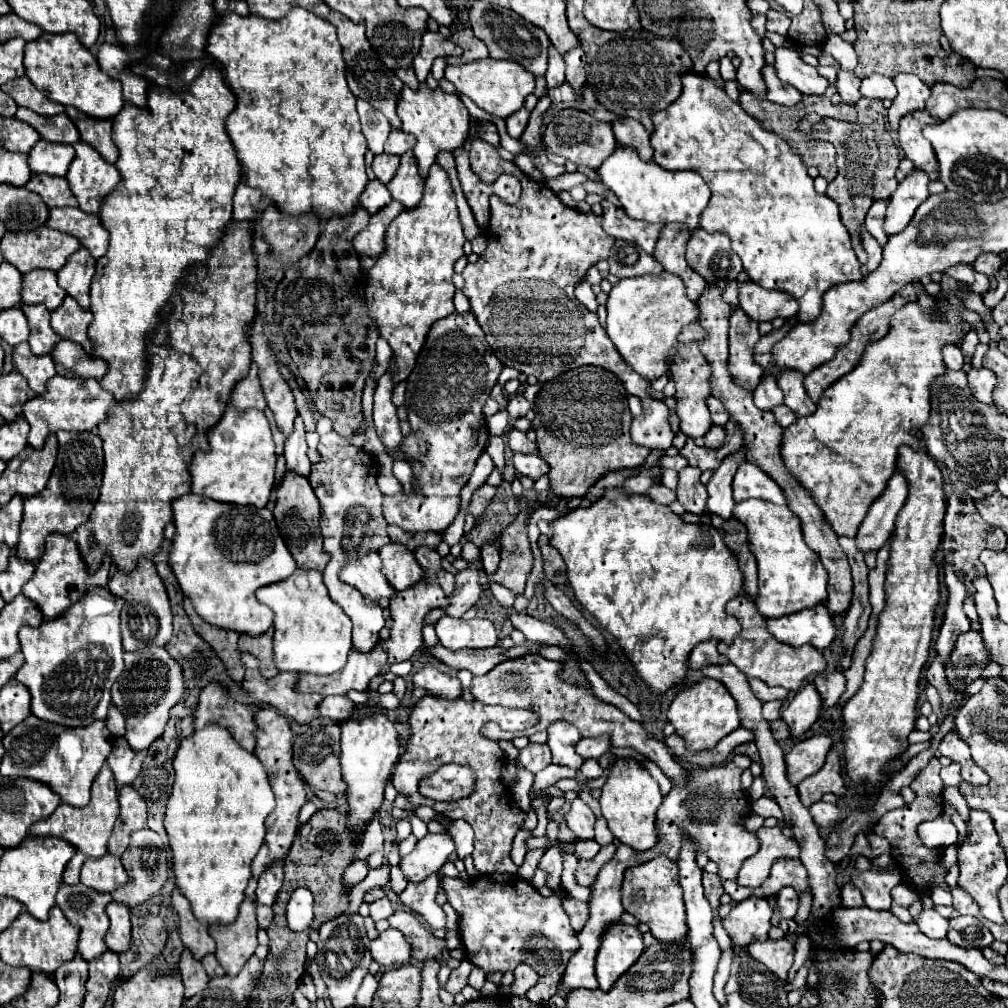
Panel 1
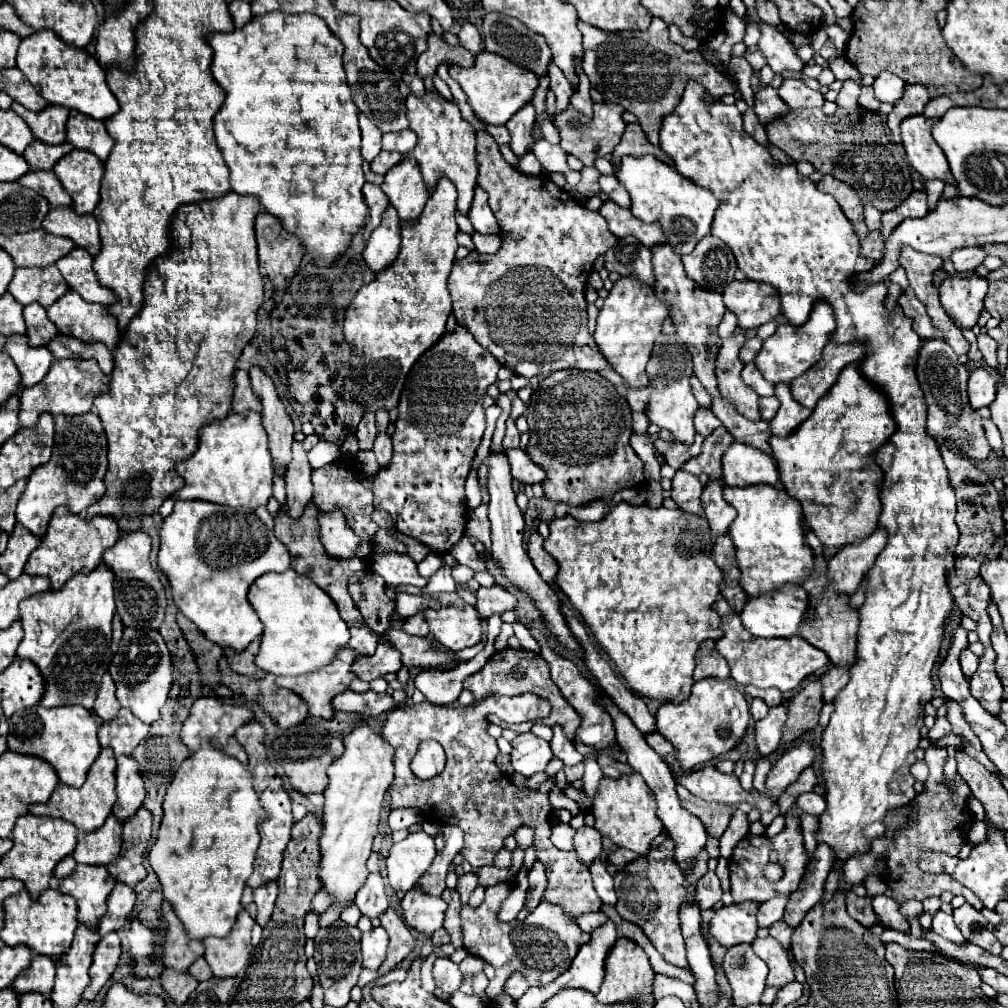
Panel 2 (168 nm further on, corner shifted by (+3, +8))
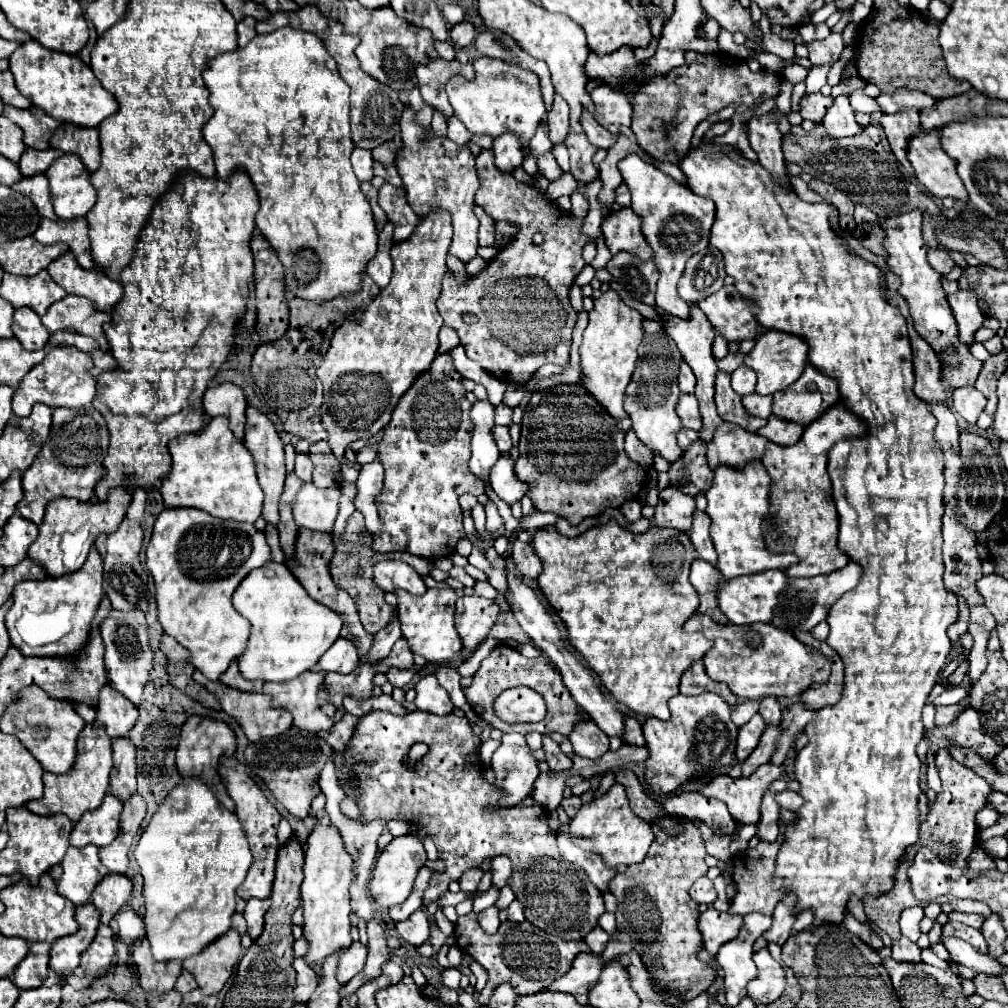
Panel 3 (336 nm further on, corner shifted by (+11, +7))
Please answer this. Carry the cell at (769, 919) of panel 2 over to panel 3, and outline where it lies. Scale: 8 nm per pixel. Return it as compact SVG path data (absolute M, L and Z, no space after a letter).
M748 913L744 915L744 925L740 929L740 935L720 947L716 961L724 969L728 1005L738 1005L740 999L746 997L746 985L758 973L752 961L752 945L760 935L770 929L770 925L772 925L770 915Z

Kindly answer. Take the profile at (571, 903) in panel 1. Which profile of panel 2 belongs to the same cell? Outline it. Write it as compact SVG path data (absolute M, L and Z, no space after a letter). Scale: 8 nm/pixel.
M588 912L588 914L582 914L582 916L578 916L576 918L578 920L578 926L584 930L584 932L592 932L592 930L596 930L598 926L602 926L602 922L604 920L608 920L606 918L606 914L604 912Z

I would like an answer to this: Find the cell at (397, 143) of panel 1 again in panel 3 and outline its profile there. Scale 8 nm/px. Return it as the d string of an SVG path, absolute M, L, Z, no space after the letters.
M392 139L392 141L386 141L386 143L378 145L376 149L372 149L372 155L374 155L376 161L380 161L384 165L392 165L400 147L402 147L402 141L400 139Z

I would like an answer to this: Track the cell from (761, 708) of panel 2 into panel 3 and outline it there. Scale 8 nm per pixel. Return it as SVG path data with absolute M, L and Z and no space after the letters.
M744 701L744 703L740 703L740 705L736 705L734 709L732 709L732 721L738 725L738 727L742 727L744 723L748 723L748 719L752 717L752 715L756 715L758 713L758 701Z

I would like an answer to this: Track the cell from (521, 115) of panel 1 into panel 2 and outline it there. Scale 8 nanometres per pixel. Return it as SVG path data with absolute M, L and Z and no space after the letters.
M528 104L524 106L524 110L520 110L520 114L514 114L506 128L510 130L510 148L516 156L524 156L526 152L530 152L532 144L536 142L532 136L534 130L534 106Z

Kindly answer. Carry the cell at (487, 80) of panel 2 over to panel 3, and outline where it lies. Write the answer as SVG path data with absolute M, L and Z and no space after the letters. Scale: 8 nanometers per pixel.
M478 57L472 61L472 65L476 71L476 77L472 81L464 75L456 75L446 83L454 115L466 125L470 133L482 133L490 137L498 137L504 131L516 133L522 139L524 149L528 153L528 143L534 137L538 123L546 113L538 77L532 71L508 65L492 57Z

